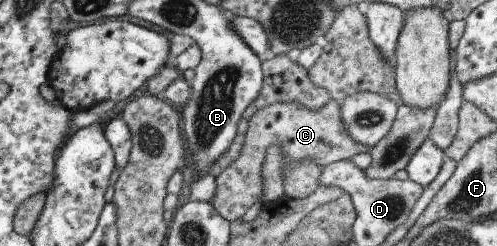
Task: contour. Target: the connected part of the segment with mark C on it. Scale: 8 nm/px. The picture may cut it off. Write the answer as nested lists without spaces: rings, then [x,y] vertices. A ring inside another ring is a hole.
[[[331,99],[321,109],[309,109],[295,101],[274,103],[253,114],[248,119],[245,141],[238,158],[225,168],[216,178],[216,192],[210,204],[215,211],[230,223],[239,221],[257,202],[261,202],[264,192],[262,167],[268,148],[278,145],[282,149],[281,180],[285,168],[300,161],[316,161],[319,167],[349,159],[370,149],[352,142],[340,122],[340,101]]]

